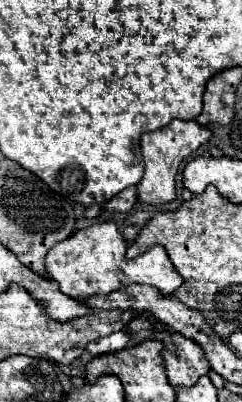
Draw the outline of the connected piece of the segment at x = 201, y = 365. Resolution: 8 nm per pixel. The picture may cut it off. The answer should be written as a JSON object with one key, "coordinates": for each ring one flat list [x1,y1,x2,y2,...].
{"coordinates":[[179,332,171,334,175,350,163,350,165,370,173,386,193,386,201,376,209,372,209,362,203,354,203,348,195,340,187,340]]}

